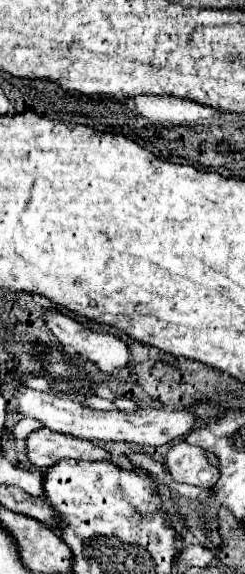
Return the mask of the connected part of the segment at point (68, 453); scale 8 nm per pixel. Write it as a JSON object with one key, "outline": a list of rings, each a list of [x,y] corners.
{"outline":[[[47,429],[33,431],[27,437],[27,457],[33,465],[47,469],[63,459],[75,459],[75,461],[105,461],[113,463],[111,455],[101,449],[99,445],[83,439],[75,439],[73,435],[53,433]]]}

